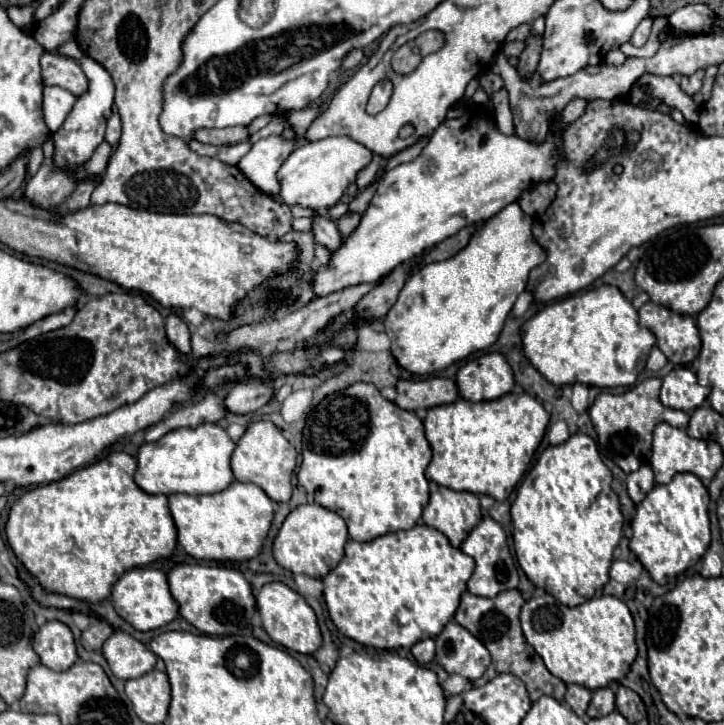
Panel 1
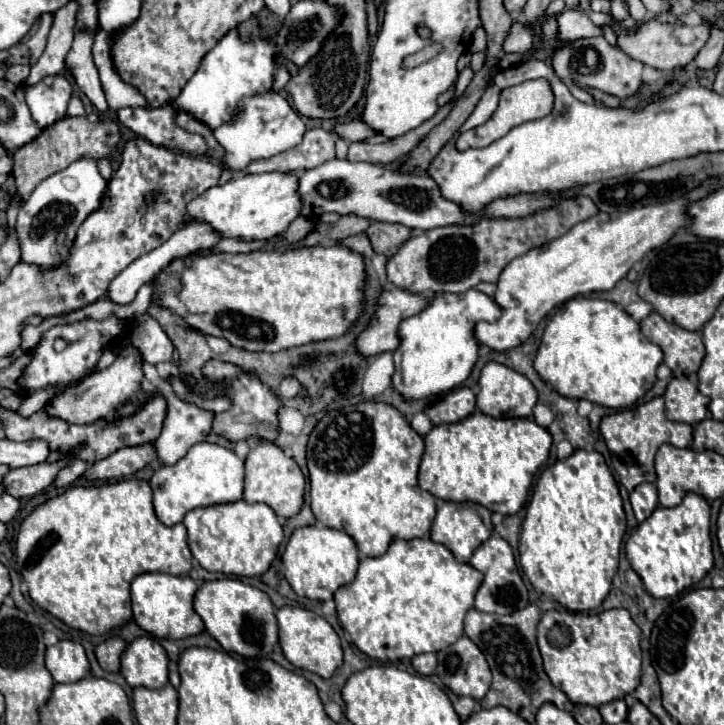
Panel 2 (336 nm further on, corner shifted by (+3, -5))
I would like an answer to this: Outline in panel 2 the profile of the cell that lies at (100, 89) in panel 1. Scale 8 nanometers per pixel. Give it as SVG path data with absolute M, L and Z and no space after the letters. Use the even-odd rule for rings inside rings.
M80 158L72 162L68 168L42 180L36 186L36 190L30 194L30 198L24 202L24 206L20 208L18 222L16 222L16 236L20 238L22 260L36 264L42 270L62 264L66 256L66 248L74 240L78 226L84 222L84 218L90 212L94 212L100 206L106 184L108 182L98 172L94 158ZM60 232L64 232L66 236L64 244L58 244Z

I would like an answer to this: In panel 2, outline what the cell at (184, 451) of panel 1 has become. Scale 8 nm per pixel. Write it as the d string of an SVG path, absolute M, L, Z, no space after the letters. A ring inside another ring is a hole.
M198 442L174 466L162 464L152 474L150 486L154 492L154 510L158 520L166 526L172 526L182 522L184 514L198 506L212 506L240 500L244 486L244 462L232 450L220 444Z

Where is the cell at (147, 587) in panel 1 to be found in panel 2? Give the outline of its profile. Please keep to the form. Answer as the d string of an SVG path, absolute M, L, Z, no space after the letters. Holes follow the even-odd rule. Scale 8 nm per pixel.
M172 574L136 576L132 580L132 590L130 590L134 622L148 634L154 634L156 638L168 638L168 640L180 640L202 632L204 622L192 608L196 590L198 584L190 576L172 576Z

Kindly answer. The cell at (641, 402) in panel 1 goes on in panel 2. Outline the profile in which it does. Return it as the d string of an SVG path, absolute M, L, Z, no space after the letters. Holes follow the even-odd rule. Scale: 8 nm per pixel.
M656 396L648 402L618 410L604 416L600 422L600 432L612 454L612 468L618 472L620 482L630 492L640 482L656 482L654 476L654 456L660 444L672 444L678 448L688 448L692 442L692 426L682 422L672 422L664 414L664 398Z

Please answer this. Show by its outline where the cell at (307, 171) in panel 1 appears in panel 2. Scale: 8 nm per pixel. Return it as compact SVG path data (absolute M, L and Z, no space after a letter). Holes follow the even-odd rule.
M266 172L236 176L224 186L214 186L188 204L188 214L196 220L206 220L226 238L264 240L284 234L286 228L300 216L304 200L298 190L294 172Z

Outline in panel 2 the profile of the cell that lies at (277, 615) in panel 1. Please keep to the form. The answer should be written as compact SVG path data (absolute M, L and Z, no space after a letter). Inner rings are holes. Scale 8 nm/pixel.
M282 606L276 610L278 642L286 660L302 670L310 670L322 678L330 678L338 666L342 666L342 646L334 628L316 612L300 606Z

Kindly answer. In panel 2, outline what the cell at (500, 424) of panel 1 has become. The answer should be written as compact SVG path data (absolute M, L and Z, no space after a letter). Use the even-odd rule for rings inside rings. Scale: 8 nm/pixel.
M474 412L454 424L438 424L426 436L418 486L436 498L476 502L498 514L516 514L526 498L536 470L546 462L552 436L532 418L492 418Z

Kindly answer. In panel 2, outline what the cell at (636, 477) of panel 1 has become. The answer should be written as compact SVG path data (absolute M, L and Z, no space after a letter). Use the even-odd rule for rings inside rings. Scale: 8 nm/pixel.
M642 482L642 484L638 484L638 486L630 492L630 504L632 504L632 508L634 508L636 520L638 520L638 522L644 522L644 520L654 512L654 508L658 506L656 486L654 486L652 482Z

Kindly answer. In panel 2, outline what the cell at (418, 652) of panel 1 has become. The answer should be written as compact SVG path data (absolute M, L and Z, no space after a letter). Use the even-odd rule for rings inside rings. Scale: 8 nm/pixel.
M418 654L412 658L412 666L418 674L430 676L436 668L436 654Z

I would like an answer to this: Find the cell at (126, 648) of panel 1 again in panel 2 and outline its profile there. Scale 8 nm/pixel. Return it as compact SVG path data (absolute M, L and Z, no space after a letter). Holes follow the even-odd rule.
M136 638L122 652L120 674L132 688L162 688L168 684L168 656L156 638Z

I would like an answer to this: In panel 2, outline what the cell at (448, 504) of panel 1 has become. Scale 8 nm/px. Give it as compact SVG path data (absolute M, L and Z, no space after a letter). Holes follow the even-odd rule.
M444 502L442 508L438 508L430 538L442 546L446 546L458 562L468 562L472 552L488 540L492 534L492 522L490 522L490 510L476 504L476 502Z

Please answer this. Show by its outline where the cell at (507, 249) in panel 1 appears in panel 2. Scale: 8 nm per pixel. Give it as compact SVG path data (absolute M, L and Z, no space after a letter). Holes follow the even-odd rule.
M470 288L464 294L436 294L428 300L428 306L402 320L398 328L400 346L394 350L396 372L392 386L408 400L418 400L458 388L472 372L478 360L478 340L474 326L482 320L496 322L502 316L502 308L492 296Z

